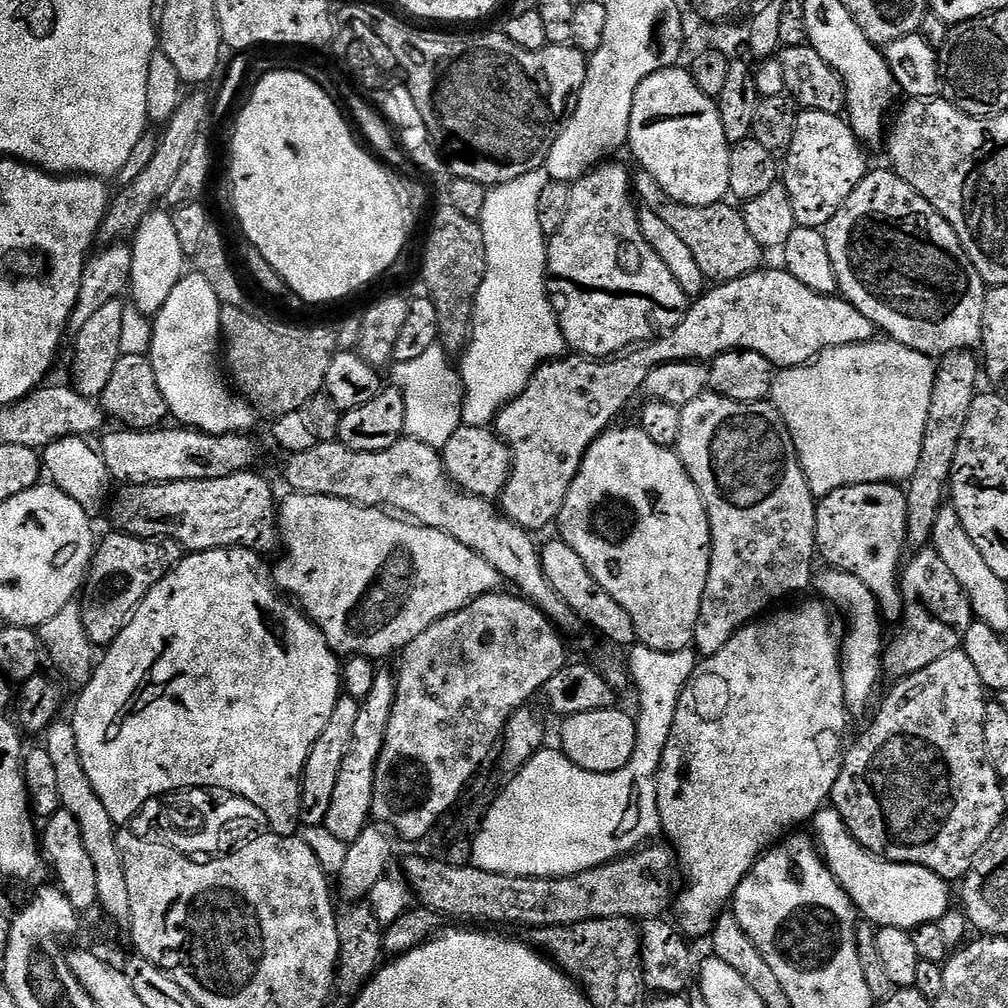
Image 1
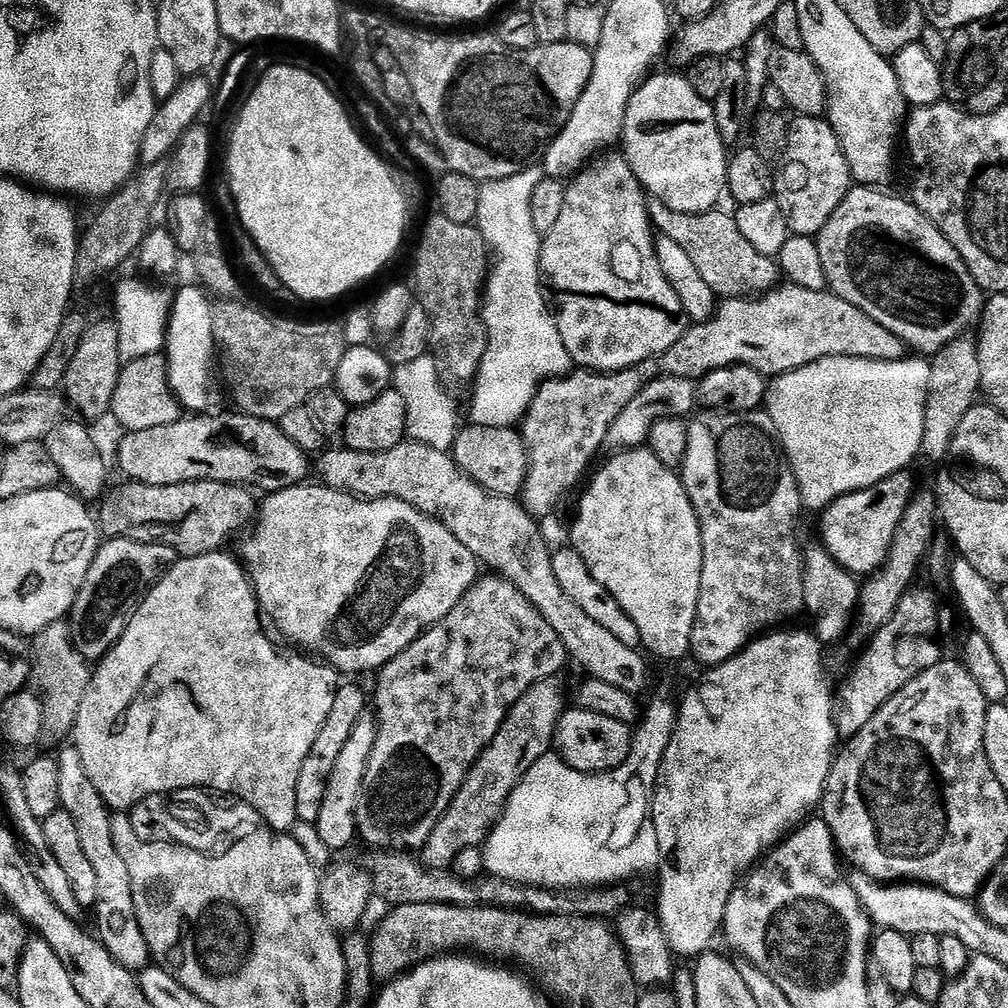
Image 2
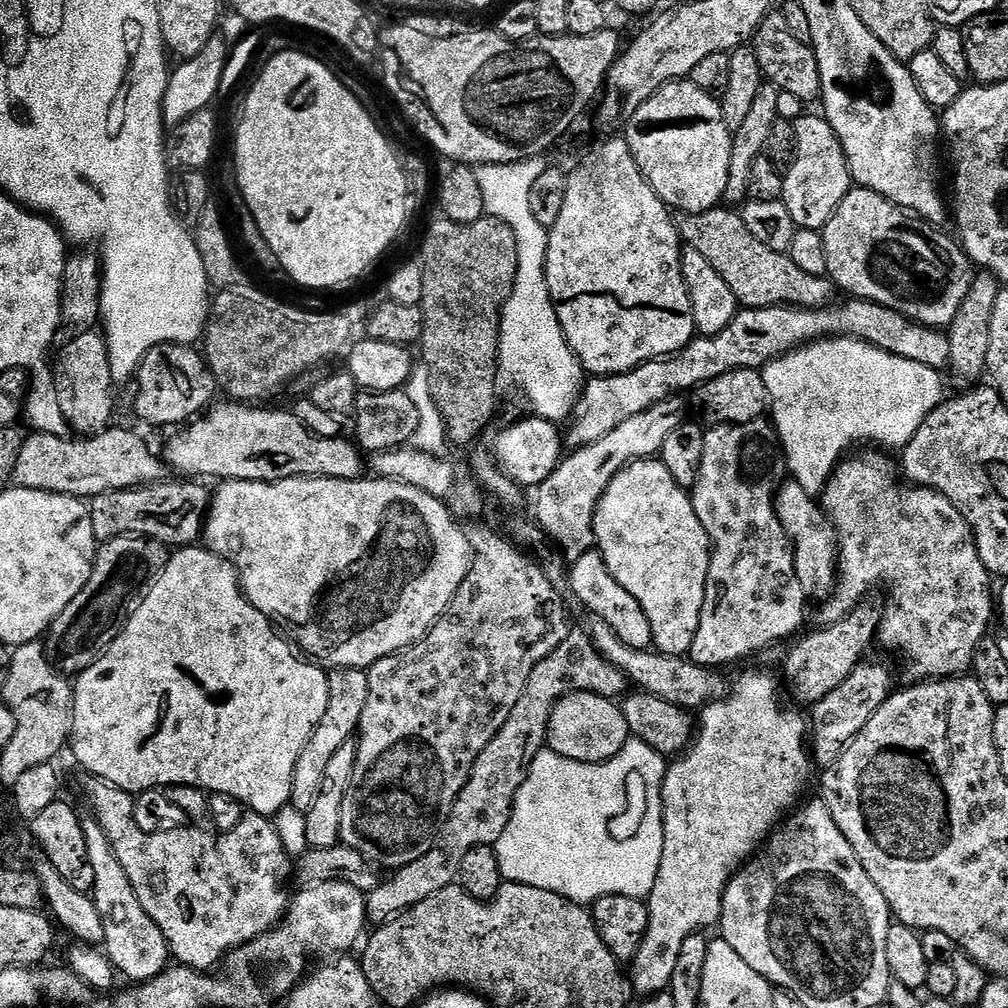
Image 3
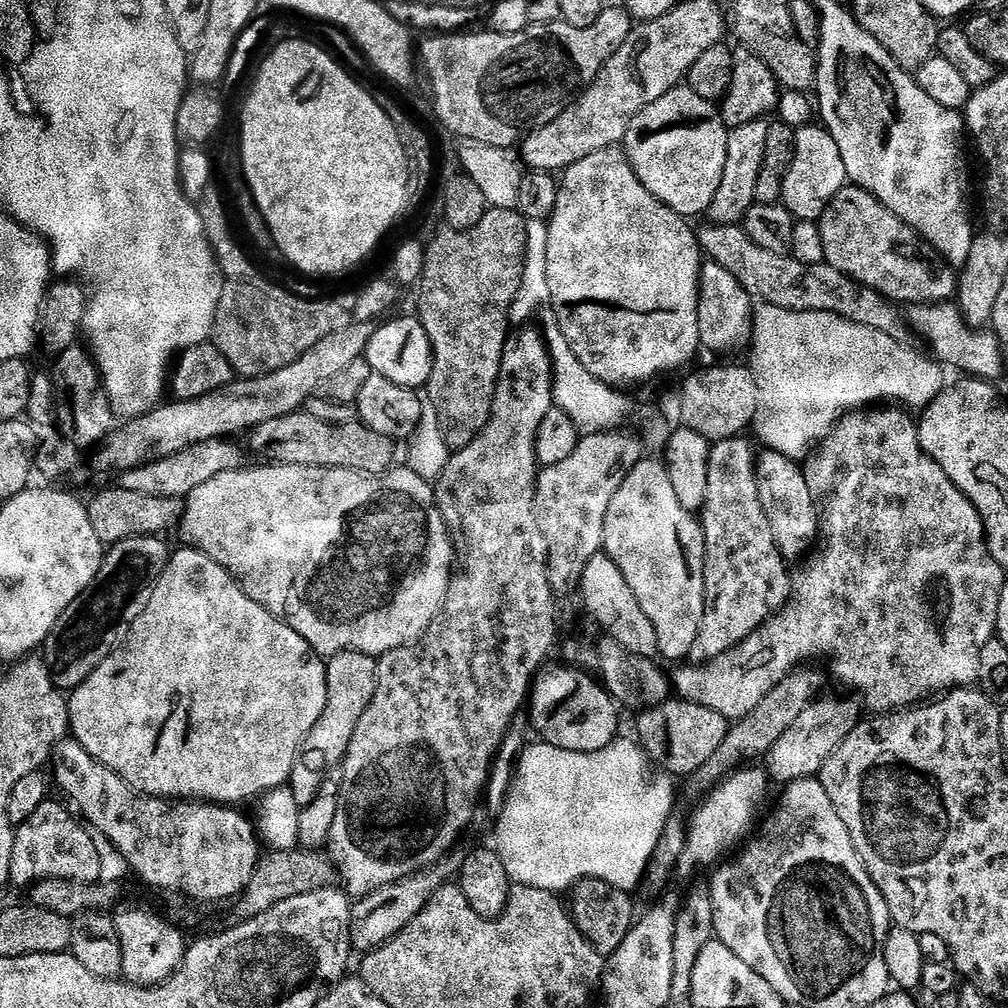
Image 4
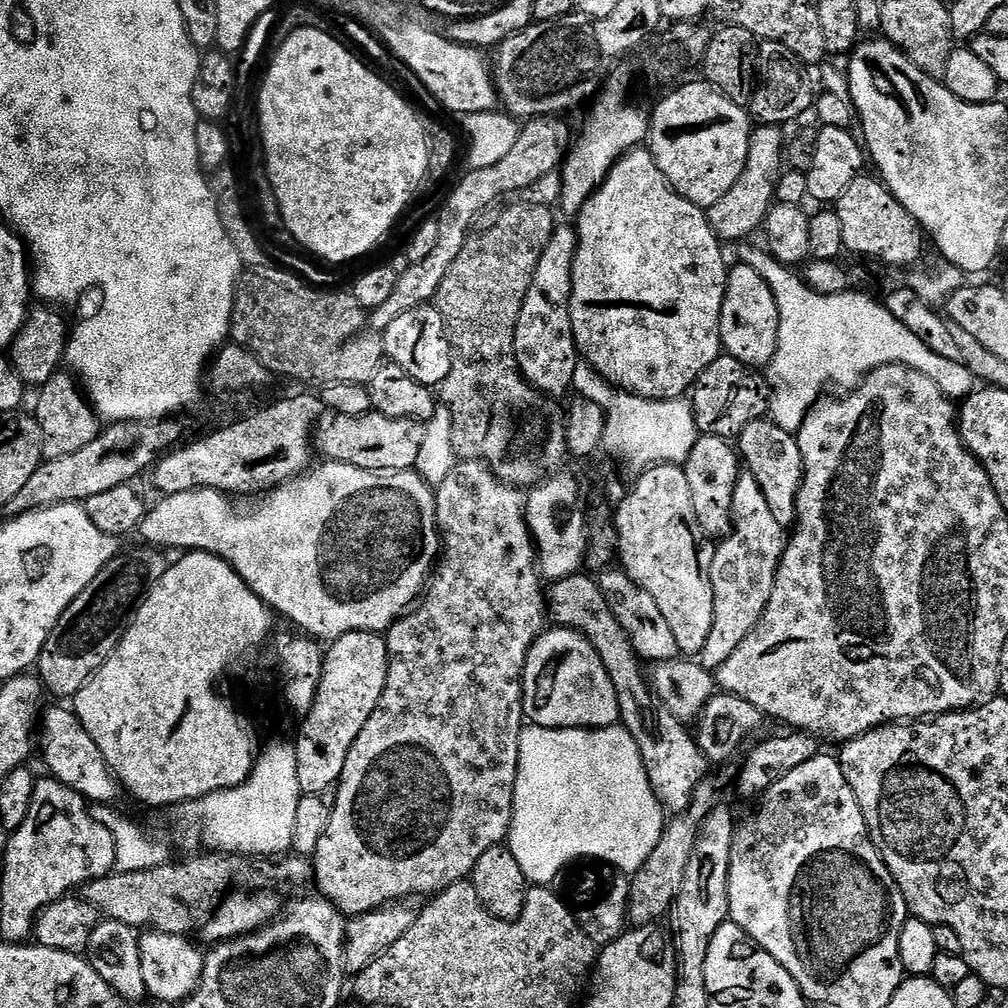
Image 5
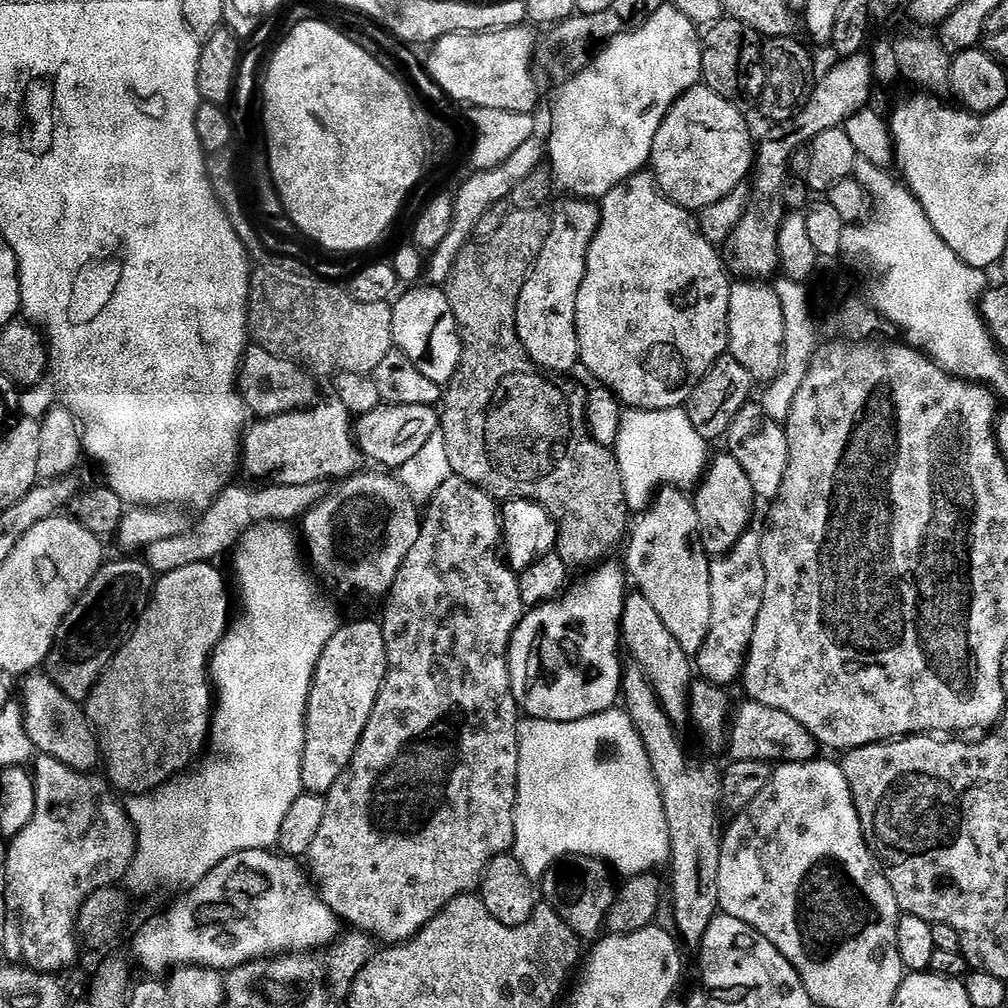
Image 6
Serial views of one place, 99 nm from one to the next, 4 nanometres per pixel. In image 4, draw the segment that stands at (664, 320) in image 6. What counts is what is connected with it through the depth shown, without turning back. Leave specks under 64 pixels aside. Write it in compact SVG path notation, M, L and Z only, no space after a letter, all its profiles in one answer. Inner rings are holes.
M623 147L598 150L598 154L590 154L590 158L582 158L582 162L574 162L574 166L564 169L560 180L560 197L556 203L555 212L551 213L552 220L546 225L548 234L548 249L546 250L546 270L548 271L548 295L556 292L560 300L624 300L628 308L656 308L656 304L700 304L700 269L702 267L702 249L697 229L691 228L689 221L663 203L659 198L646 190L646 186L638 178L628 160L628 153Z

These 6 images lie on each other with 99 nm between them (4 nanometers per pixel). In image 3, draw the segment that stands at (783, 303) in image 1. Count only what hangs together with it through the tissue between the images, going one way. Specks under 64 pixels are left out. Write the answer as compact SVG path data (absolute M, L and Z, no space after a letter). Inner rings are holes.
M848 298L845 301L845 304L836 302L827 308L781 306L737 311L726 330L713 336L697 335L677 355L646 361L632 372L589 379L582 393L584 416L616 416L616 420L626 422L626 418L634 418L634 414L642 414L642 410L669 400L671 396L691 393L700 385L730 370L760 370L794 348L802 348L813 340L833 336L852 336L855 340L865 340L868 344L878 346L878 350L886 350L898 358L910 358L914 362L922 362L922 366L937 370L948 368L950 342L941 329L923 328L921 324L907 320L902 314L869 300Z

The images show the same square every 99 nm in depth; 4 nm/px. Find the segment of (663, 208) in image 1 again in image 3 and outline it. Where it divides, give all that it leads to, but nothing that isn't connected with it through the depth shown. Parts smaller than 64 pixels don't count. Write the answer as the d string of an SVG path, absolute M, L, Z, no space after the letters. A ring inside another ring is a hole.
M717 206L705 212L681 215L678 227L681 241L698 250L722 276L722 282L734 290L737 305L744 308L827 308L837 299L838 289L831 278L807 272L796 266L790 255L770 250L770 246L758 242L758 238L746 230L743 215L731 207Z

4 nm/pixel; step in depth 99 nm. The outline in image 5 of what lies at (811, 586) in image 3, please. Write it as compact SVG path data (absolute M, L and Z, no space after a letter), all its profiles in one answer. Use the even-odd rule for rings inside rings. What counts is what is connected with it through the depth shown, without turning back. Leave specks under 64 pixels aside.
M761 418L750 422L750 426L740 431L738 452L742 457L743 467L758 482L766 498L766 506L770 508L770 514L779 520L781 525L791 525L796 519L796 495L800 492L801 481L804 480L804 463L796 445L795 435L783 432L779 423Z

